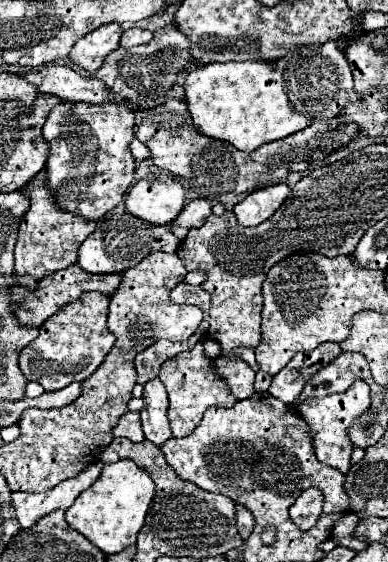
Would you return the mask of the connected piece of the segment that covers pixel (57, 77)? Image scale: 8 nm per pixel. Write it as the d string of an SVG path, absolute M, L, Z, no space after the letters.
M47 66L43 70L23 72L19 76L35 84L41 94L55 94L63 100L89 104L103 104L105 100L119 102L119 96L111 96L103 82L81 76L69 66Z

